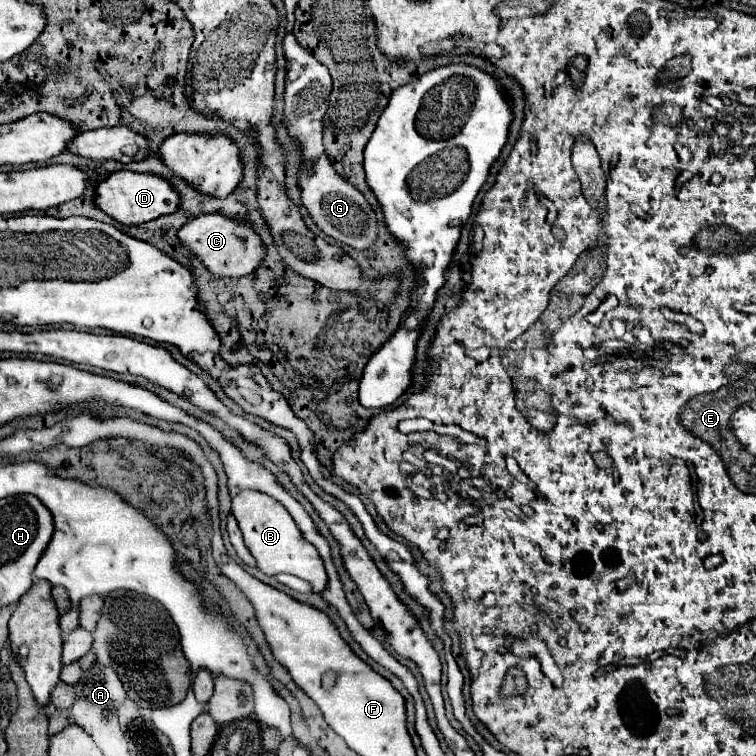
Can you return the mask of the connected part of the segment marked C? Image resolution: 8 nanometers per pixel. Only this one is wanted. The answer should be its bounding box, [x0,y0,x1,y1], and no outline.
[177,213,265,279]

